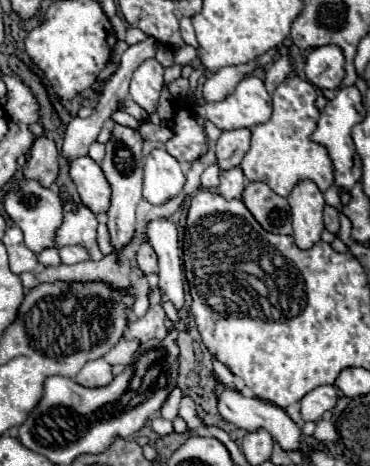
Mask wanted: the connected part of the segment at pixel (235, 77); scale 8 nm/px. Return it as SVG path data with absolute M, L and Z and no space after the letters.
M272 48L272 50L268 50L266 54L262 54L260 58L256 58L254 62L240 64L240 66L232 66L232 68L222 68L222 70L216 72L214 76L210 76L210 78L206 80L206 84L204 84L204 90L202 90L204 100L210 102L210 100L222 100L222 98L226 98L228 94L234 92L236 84L238 84L242 78L246 78L248 74L252 74L256 68L262 68L262 66L270 64L270 62L274 60L276 52L278 52L278 50Z

